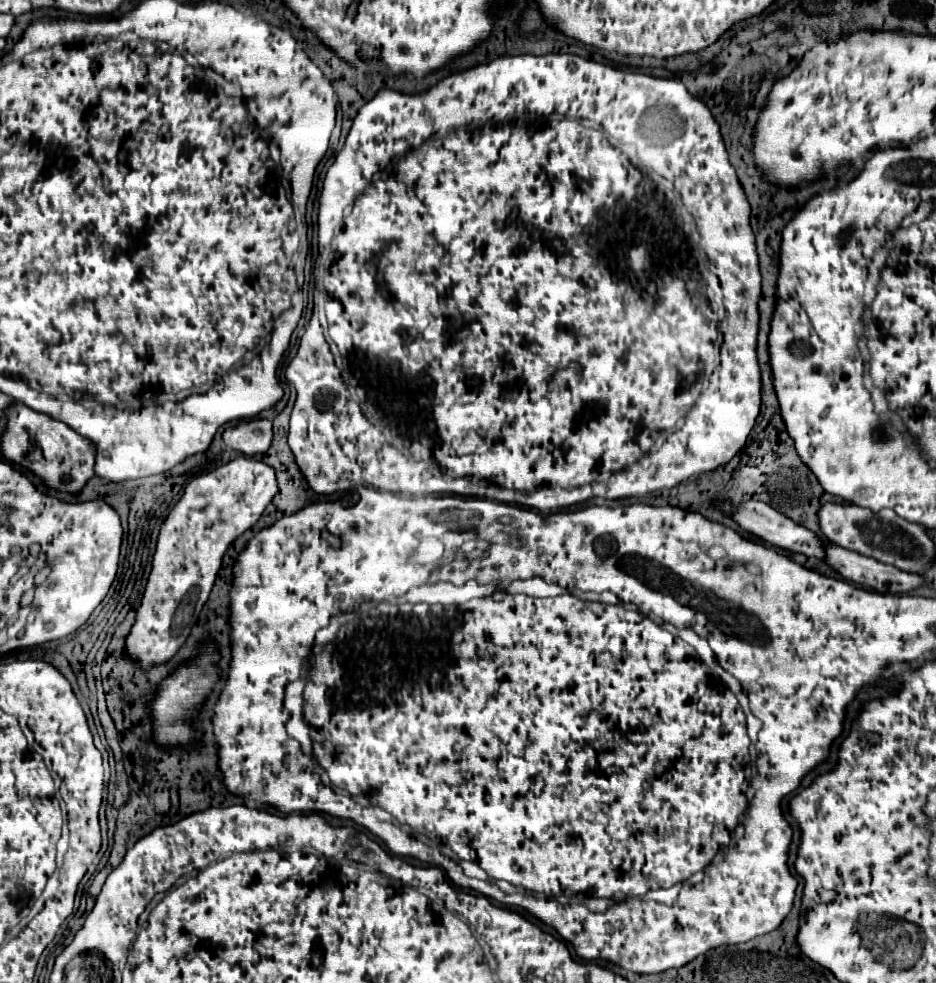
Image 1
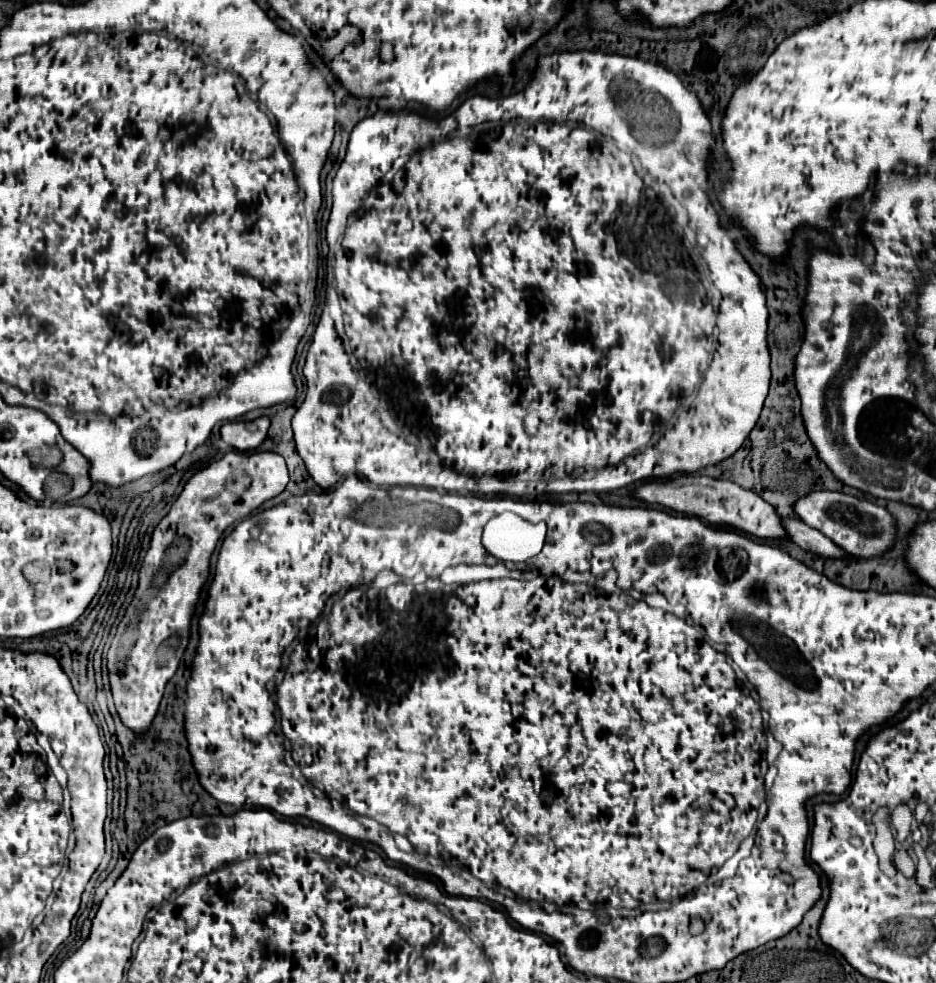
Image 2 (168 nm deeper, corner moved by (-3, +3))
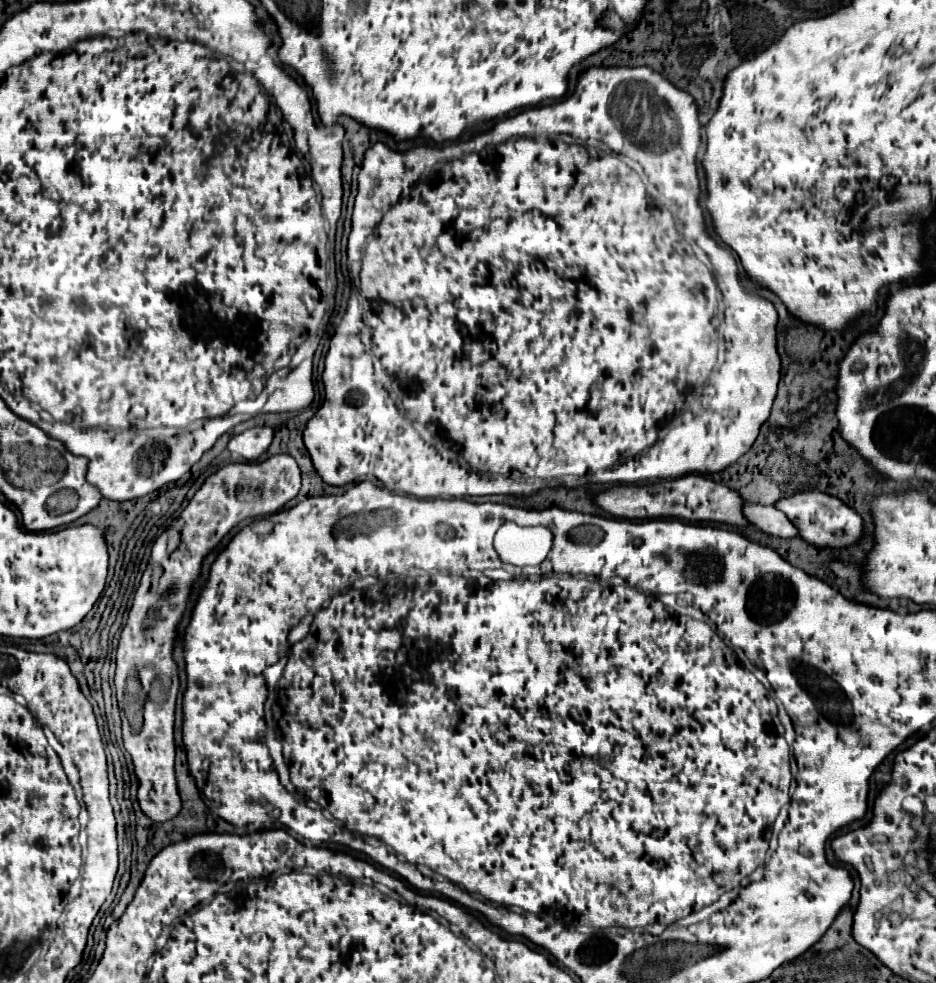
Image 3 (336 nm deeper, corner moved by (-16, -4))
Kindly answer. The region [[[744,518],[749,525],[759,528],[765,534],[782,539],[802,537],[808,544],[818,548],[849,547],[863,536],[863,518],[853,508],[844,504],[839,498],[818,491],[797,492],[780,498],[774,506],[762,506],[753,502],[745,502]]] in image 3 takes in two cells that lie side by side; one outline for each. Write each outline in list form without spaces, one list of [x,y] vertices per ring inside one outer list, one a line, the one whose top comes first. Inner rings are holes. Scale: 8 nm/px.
[[[818,491],[797,492],[780,498],[774,508],[783,512],[799,532],[799,537],[818,548],[849,547],[863,536],[863,518],[839,498]]]
[[[745,502],[743,514],[749,525],[759,528],[765,534],[782,539],[799,536],[799,532],[792,525],[791,520],[788,520],[788,517],[777,508],[774,508],[774,506],[762,506],[753,502]]]

